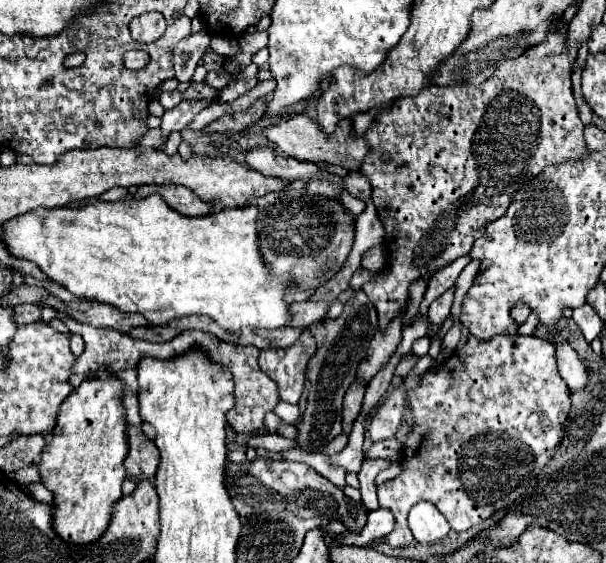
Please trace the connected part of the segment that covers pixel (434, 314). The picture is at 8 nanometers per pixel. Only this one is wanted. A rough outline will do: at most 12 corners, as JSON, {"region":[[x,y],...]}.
{"region":[[449,289],[429,307],[431,337],[449,317],[453,293]]}

